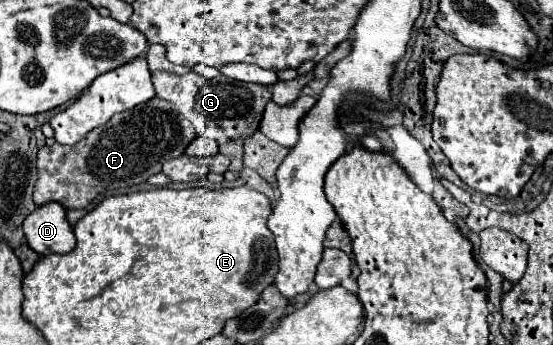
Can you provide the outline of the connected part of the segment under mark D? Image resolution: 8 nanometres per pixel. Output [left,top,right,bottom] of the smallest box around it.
[23,203,75,257]

